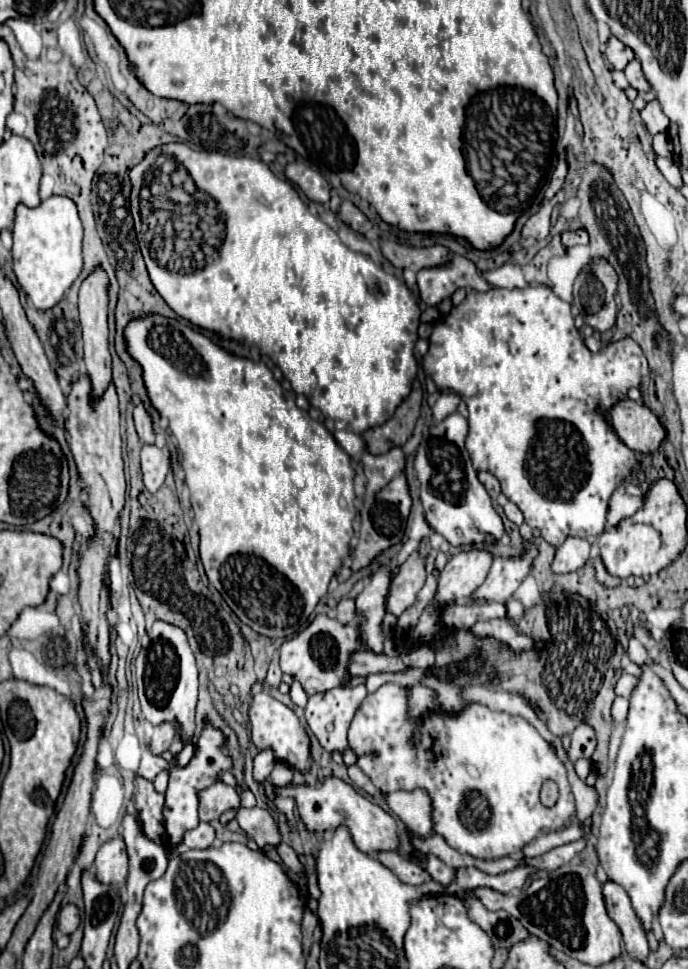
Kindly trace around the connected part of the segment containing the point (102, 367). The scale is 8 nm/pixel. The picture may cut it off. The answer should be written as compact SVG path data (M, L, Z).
M96 269L80 287L80 327L84 333L84 363L86 363L86 375L90 377L92 391L90 399L98 401L106 387L112 383L112 369L110 369L110 351L108 351L108 277L102 269Z

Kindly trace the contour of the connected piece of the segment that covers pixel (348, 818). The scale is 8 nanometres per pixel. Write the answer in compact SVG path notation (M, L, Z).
M328 777L324 783L316 785L316 787L284 787L278 789L278 795L284 797L294 797L300 817L304 821L304 825L308 827L308 831L334 831L338 825L346 825L352 833L354 845L368 853L380 853L380 851L398 851L400 849L400 837L398 837L398 825L394 821L394 817L390 813L386 813L382 807L378 807L376 803L368 801L366 797L362 797L354 787L350 787L348 783L336 779L336 777Z

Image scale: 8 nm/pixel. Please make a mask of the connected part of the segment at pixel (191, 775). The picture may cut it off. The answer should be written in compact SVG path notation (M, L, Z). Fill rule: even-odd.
M206 725L198 739L198 753L194 753L188 767L180 769L180 767L176 767L176 759L170 761L172 769L170 769L170 783L168 783L166 805L164 805L164 827L166 827L166 841L170 847L178 847L182 843L182 835L188 829L198 827L198 823L200 823L196 793L204 787L210 787L212 783L216 783L216 779L222 771L230 771L232 763L230 763L230 757L226 757L222 753L222 743L224 743L222 733L218 729L214 729L212 725Z

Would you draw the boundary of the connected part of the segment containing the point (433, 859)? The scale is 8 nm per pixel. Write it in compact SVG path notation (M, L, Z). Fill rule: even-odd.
M428 853L426 855L426 871L430 873L432 881L440 883L442 887L448 887L452 881L454 881L454 875L456 875L456 869L448 867L444 861L440 861L436 855Z

